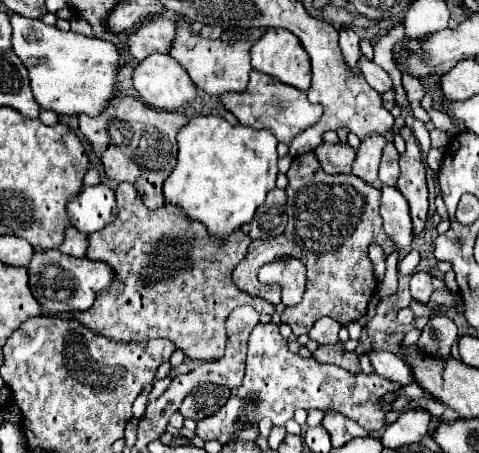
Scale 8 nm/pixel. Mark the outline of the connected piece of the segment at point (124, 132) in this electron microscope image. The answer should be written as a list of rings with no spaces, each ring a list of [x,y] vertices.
[[[115,95],[97,115],[79,115],[79,129],[89,139],[95,155],[103,161],[109,179],[135,185],[149,209],[165,205],[163,181],[177,163],[177,131],[187,123],[187,117],[175,111],[157,111],[135,97]]]

